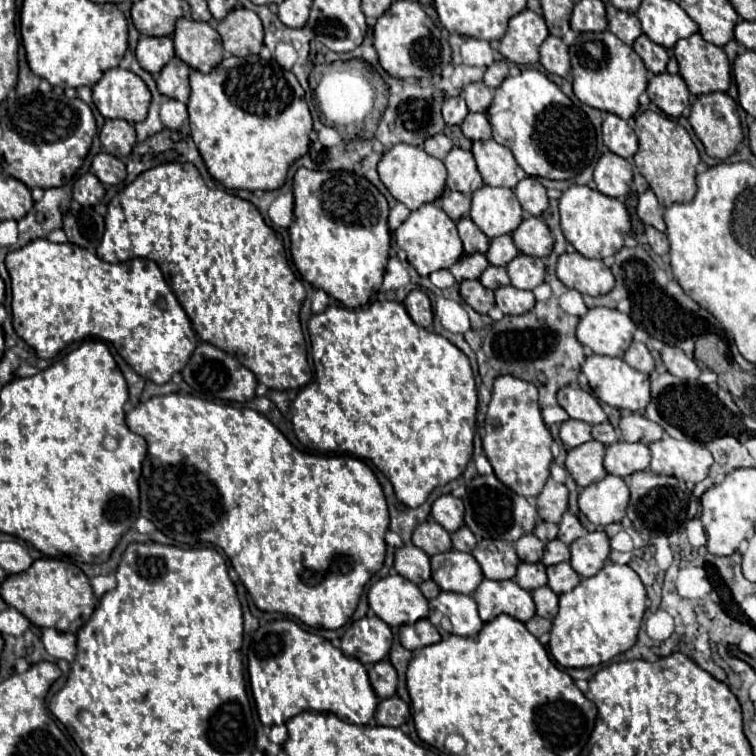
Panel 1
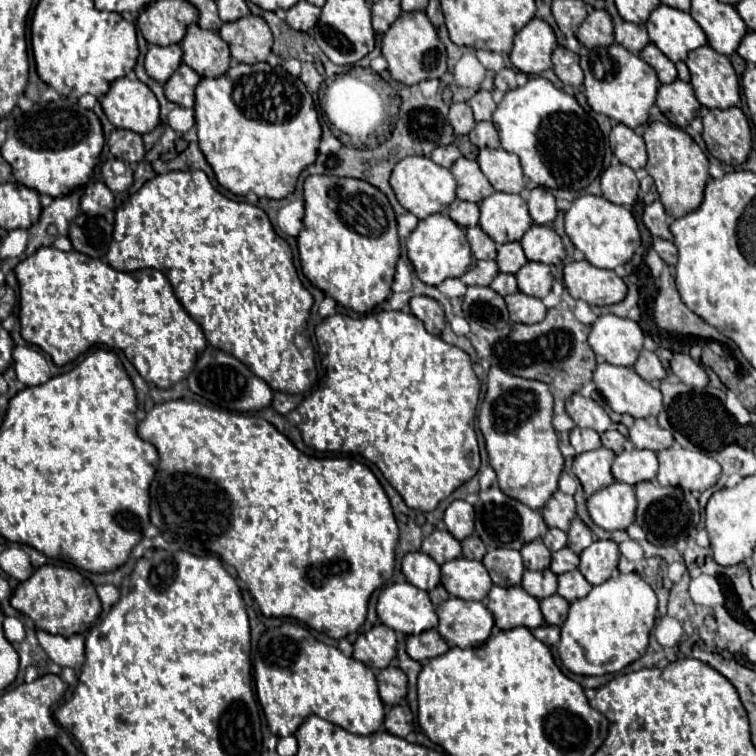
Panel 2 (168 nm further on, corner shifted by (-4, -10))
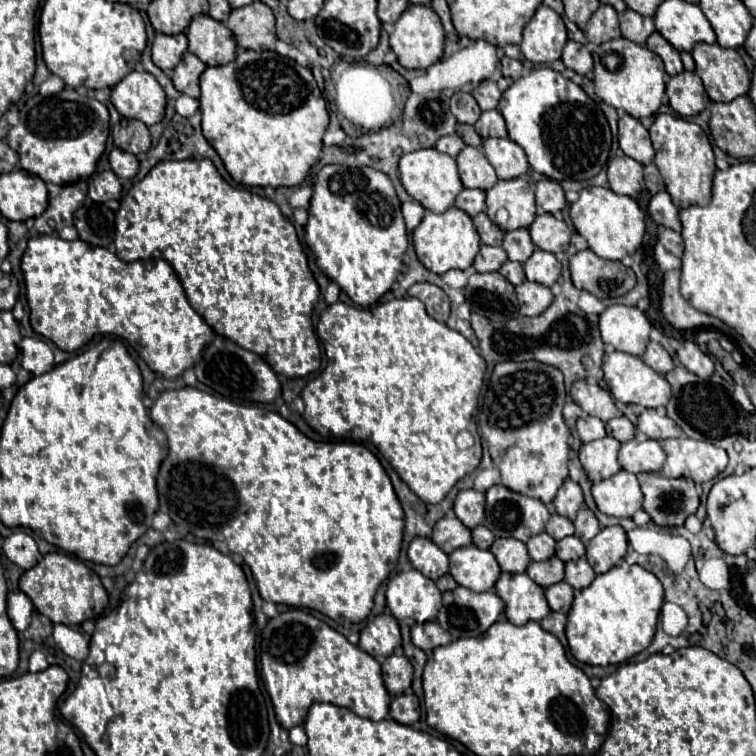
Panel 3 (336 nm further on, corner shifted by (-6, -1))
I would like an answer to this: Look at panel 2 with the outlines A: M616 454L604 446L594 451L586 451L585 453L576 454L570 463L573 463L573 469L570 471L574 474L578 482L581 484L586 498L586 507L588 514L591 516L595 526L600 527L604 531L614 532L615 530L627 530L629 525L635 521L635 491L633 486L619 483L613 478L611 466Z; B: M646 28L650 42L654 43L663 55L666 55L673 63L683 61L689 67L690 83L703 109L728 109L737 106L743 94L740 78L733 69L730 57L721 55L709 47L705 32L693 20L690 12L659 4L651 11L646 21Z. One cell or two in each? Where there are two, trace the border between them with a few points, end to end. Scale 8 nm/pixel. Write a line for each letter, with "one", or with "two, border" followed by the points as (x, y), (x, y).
A: two, border (615, 481), (601, 489), (587, 497)
B: two, border (707, 44), (705, 43), (694, 48), (684, 61)

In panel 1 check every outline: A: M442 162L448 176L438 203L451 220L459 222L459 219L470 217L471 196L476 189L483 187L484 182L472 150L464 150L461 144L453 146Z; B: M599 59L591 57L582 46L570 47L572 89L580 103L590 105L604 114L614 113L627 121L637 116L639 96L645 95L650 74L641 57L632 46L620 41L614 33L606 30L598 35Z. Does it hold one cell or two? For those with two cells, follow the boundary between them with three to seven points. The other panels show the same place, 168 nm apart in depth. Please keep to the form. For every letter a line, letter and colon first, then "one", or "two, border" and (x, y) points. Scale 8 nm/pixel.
A: two, border (446, 188), (458, 190), (470, 197)
B: one

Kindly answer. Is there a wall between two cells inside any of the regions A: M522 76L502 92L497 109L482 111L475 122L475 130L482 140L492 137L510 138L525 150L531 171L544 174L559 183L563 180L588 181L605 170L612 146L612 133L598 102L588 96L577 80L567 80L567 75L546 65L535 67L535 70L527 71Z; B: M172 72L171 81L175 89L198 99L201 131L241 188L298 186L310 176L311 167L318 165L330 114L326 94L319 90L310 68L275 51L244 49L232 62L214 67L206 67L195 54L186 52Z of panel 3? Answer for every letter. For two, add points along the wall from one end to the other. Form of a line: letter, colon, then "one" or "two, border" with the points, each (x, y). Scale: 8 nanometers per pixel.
A: two, border (495, 109), (504, 120), (508, 137)
B: two, border (206, 67), (199, 76), (198, 99)

